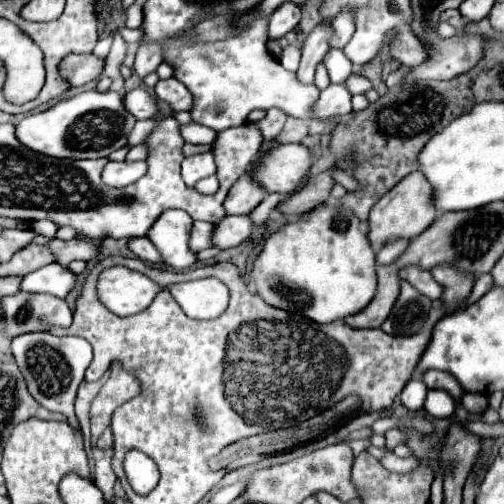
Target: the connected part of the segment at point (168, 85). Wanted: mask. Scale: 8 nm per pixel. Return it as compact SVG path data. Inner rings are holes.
M176 77L160 79L158 85L154 87L154 91L160 101L166 101L174 109L190 111L190 107L192 107L192 93L186 89L184 83L176 81Z

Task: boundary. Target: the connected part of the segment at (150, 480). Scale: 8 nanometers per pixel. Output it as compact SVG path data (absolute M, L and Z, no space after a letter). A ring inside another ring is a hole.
M130 451L124 463L126 477L136 493L148 493L158 483L158 467L156 463L140 451Z

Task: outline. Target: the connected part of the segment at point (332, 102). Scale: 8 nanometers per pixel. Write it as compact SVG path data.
M330 85L320 93L318 105L314 107L314 113L320 119L328 119L334 115L346 115L352 111L352 101L350 101L350 91L346 85Z

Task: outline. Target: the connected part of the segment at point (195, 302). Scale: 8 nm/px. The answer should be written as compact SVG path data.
M206 277L170 285L172 297L190 319L216 319L228 305L228 287L222 281Z

